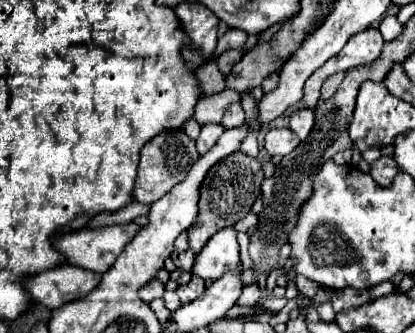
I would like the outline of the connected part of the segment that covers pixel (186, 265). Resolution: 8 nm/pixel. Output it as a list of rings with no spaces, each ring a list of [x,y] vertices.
[[[184,251],[184,253],[172,253],[172,261],[176,263],[176,267],[178,267],[178,269],[182,269],[182,271],[192,271],[194,253],[192,253],[192,251]]]

